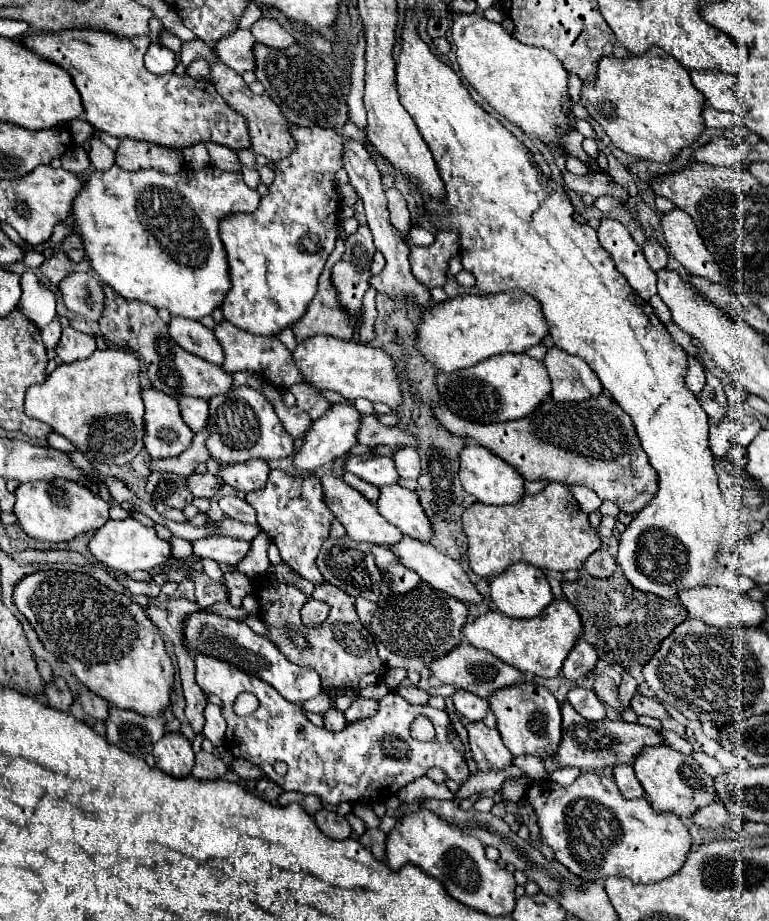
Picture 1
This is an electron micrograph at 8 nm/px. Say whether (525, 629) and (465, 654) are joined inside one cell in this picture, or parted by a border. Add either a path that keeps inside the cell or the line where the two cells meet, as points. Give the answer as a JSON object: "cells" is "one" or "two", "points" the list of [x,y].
{"cells":"two","points":[[464,639],[475,648],[486,650],[499,658],[499,660],[518,668],[521,672],[526,673],[528,677]]}

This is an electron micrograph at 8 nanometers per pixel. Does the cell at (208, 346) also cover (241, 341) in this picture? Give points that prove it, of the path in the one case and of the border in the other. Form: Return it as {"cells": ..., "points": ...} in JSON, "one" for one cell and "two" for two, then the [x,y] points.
{"cells":"two","points":[[214,331],[215,338],[219,341],[219,344],[221,344],[221,348],[223,348],[223,352],[225,355],[223,365],[221,366]]}

